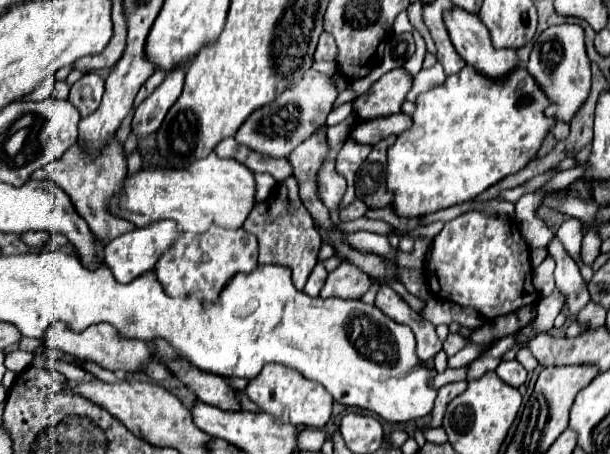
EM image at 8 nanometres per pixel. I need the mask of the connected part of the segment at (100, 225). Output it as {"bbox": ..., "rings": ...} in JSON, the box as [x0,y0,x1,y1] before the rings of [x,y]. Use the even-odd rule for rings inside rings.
{"bbox":[31,136,135,244],"rings":[[[111,136],[111,144],[107,144],[107,148],[103,148],[103,156],[97,156],[95,160],[83,160],[83,152],[79,152],[79,148],[71,146],[59,160],[53,162],[53,170],[49,174],[43,168],[43,170],[37,170],[31,178],[35,178],[35,180],[49,178],[59,188],[63,188],[63,192],[67,192],[73,206],[81,214],[81,218],[89,224],[93,236],[107,244],[113,238],[117,238],[125,232],[131,232],[135,228],[131,222],[115,218],[107,212],[107,200],[121,192],[125,176],[127,176],[127,158],[125,158],[123,144],[115,136]],[[123,170],[125,170],[125,174],[123,174]]]}

